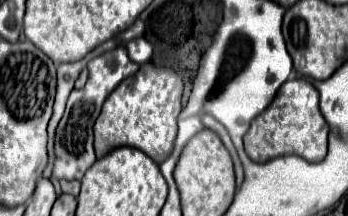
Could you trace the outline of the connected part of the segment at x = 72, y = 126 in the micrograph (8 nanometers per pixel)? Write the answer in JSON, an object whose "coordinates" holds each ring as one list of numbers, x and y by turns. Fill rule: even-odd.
{"coordinates":[[117,47,111,53,99,55,95,59,89,61,87,65,89,69,89,79,85,83,83,89,73,89,67,101,67,109,63,119,57,125,57,133,55,133,55,163,53,163,53,177,55,179,67,179,67,181,79,181,85,171,97,161,95,151,93,151,93,123,101,113,101,105,103,101,109,97,109,93,129,75,133,75,139,65,133,63,127,57,125,47]]}

